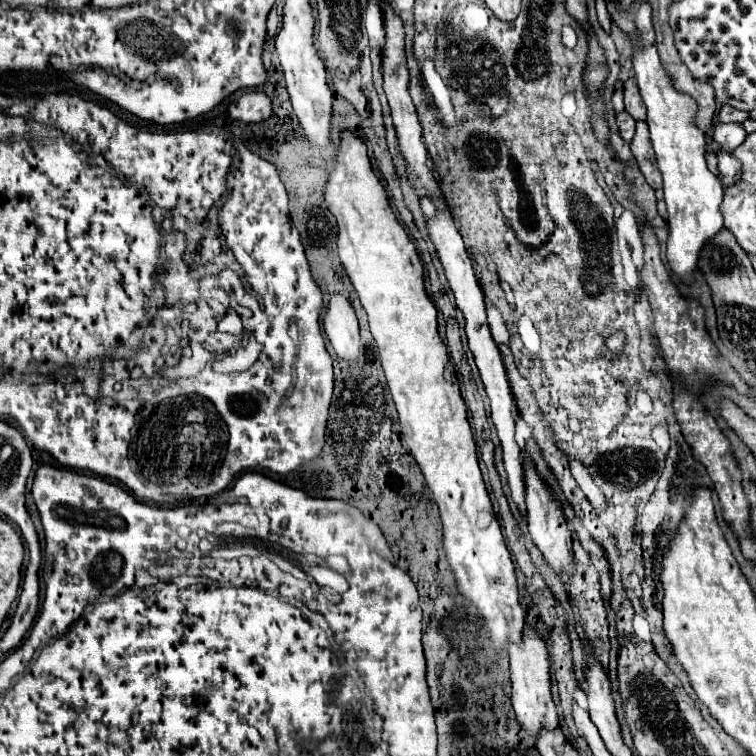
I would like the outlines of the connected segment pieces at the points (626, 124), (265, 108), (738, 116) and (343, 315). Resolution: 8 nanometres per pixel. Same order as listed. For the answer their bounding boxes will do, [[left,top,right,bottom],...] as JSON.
[[617,113,635,143],[229,91,271,123],[717,105,747,123],[323,295,359,363]]

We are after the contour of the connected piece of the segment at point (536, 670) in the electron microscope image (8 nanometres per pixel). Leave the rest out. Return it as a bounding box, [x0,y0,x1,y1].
[509,627,557,739]

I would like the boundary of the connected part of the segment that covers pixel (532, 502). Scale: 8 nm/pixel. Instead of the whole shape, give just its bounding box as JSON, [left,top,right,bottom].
[523,459,575,585]

